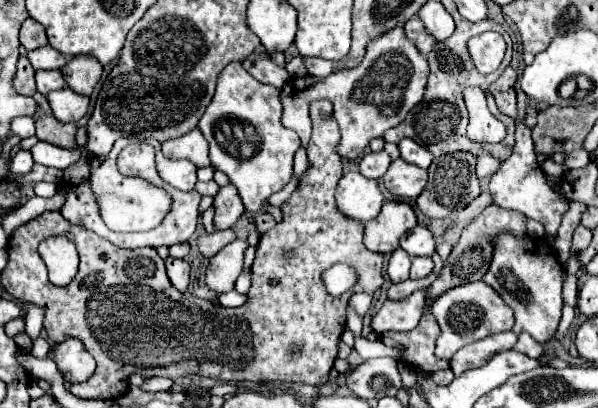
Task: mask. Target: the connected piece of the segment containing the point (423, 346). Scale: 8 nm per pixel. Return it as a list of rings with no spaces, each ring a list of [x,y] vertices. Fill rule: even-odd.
[[[428,311],[420,319],[418,327],[406,333],[388,331],[380,335],[380,341],[390,347],[400,349],[400,357],[412,369],[420,369],[424,373],[436,373],[440,369],[448,369],[450,363],[444,359],[436,359],[434,345],[440,335],[440,325],[436,323],[434,315]]]

